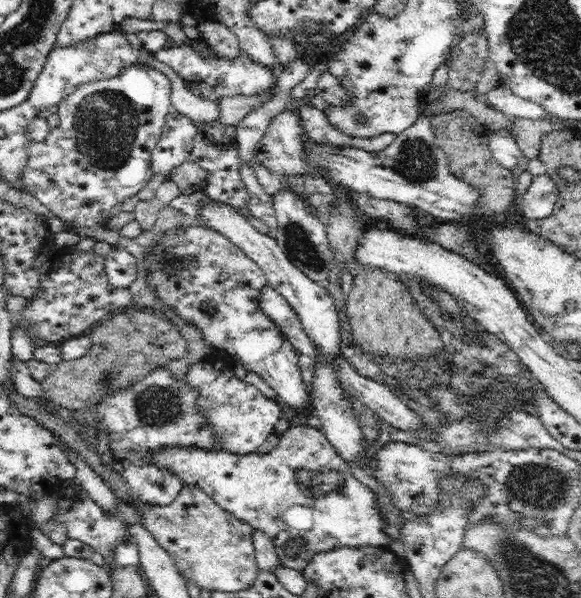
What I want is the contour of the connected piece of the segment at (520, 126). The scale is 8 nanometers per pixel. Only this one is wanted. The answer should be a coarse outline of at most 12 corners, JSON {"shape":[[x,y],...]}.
{"shape":[[512,117],[511,131],[523,156],[538,158],[543,134],[557,134],[544,118]]}

